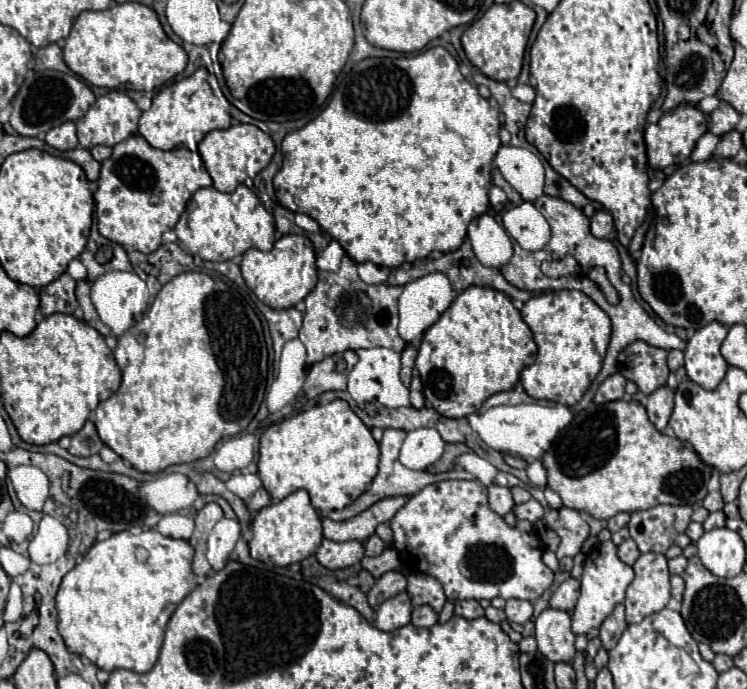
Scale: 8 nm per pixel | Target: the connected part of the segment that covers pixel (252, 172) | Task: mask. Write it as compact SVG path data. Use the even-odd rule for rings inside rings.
M233 124L227 130L213 130L199 142L199 154L207 172L213 178L213 186L219 192L233 192L247 178L255 178L273 158L273 140L253 124Z

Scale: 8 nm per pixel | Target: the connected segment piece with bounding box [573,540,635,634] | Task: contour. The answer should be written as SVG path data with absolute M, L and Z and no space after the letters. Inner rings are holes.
M607 540L597 544L585 560L581 576L581 594L573 608L573 634L587 634L591 628L599 628L601 622L611 614L611 610L623 602L625 590L633 580L633 568L619 560L617 546Z

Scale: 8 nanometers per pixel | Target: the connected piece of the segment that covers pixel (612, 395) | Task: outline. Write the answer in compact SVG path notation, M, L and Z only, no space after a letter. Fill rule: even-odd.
M611 374L595 392L593 402L595 404L605 404L613 400L621 400L625 394L625 378L621 374Z

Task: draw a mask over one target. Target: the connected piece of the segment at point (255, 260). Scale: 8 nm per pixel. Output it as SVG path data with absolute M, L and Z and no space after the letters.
M285 234L281 236L273 250L261 252L257 248L249 248L243 254L241 274L245 284L255 292L255 296L271 306L271 308L291 308L299 300L303 300L317 284L317 266L315 266L315 250L307 236Z

